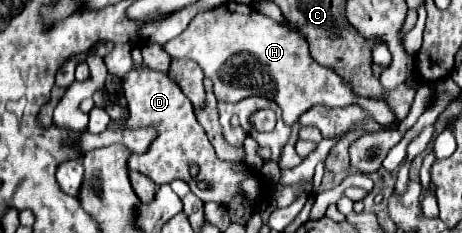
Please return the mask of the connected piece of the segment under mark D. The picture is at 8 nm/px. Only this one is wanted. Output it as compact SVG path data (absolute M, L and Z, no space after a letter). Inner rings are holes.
M132 70L124 76L124 94L130 106L130 128L138 126L154 126L158 130L158 138L152 142L152 146L140 154L140 156L130 156L128 166L130 170L138 170L144 176L152 178L158 186L160 184L170 184L170 180L184 180L188 182L190 190L200 198L200 200L212 200L220 206L228 206L230 200L236 194L242 194L240 190L240 180L252 174L252 168L246 168L242 174L234 172L234 162L222 162L218 160L214 146L210 144L204 128L198 124L194 116L194 108L190 100L182 94L178 84L170 80L162 72L154 70ZM196 162L200 166L200 172L196 176L190 174L188 164ZM200 182L210 182L210 190L202 190Z

